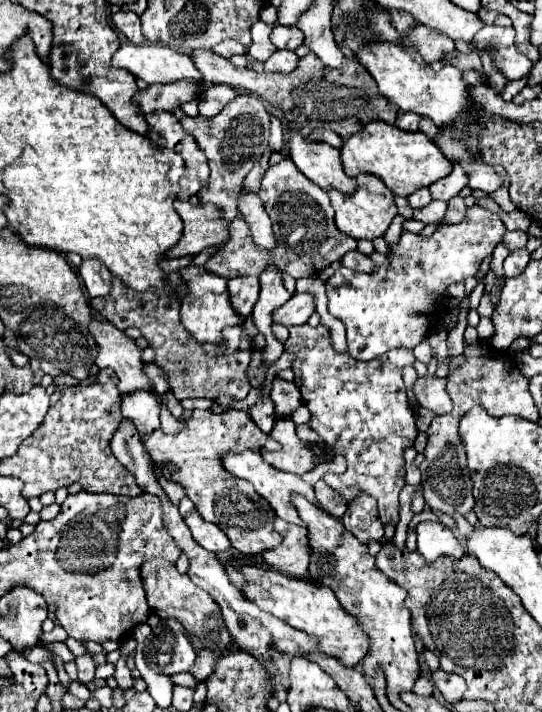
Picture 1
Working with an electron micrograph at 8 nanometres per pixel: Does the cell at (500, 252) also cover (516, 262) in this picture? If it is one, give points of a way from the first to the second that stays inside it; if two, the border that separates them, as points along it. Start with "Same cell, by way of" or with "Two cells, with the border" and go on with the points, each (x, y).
Two cells, with the border (502, 280), (503, 263), (504, 260), (511, 253)

